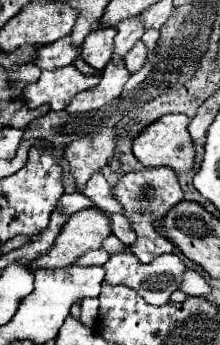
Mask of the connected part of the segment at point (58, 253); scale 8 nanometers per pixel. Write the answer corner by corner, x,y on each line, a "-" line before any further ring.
90,207
74,213
68,223
60,229
50,253
44,253
34,261
40,269
62,269
68,267
78,255
100,249
102,239
112,233
110,219
98,207

